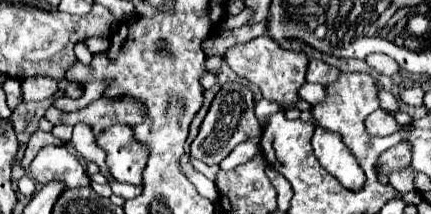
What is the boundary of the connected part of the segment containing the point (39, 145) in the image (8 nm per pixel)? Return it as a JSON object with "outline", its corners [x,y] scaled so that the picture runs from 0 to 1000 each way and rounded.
{"outline":[[[88,607],[88,617],[79,617],[74,626],[74,645],[70,645],[70,664],[65,664],[65,692],[60,692],[60,710],[56,710],[56,738],[51,738],[51,785],[70,785],[70,757],[79,748],[79,729],[88,720],[88,701],[97,701],[102,682],[130,682],[130,673],[148,673],[139,645],[130,645],[130,636],[121,636],[121,626],[107,626],[107,617],[97,617],[97,607]]]}

